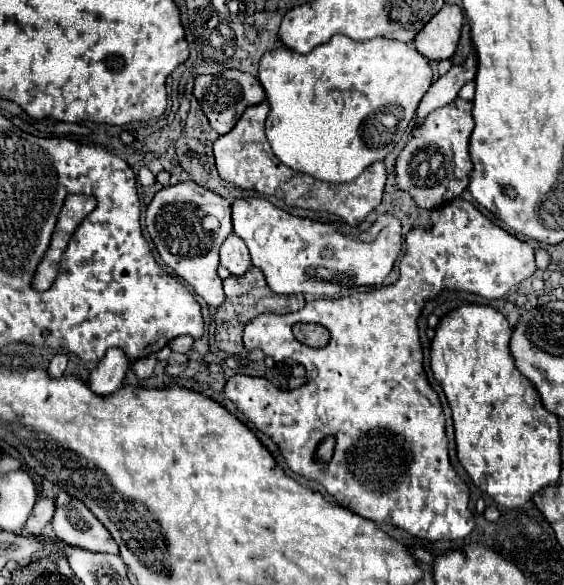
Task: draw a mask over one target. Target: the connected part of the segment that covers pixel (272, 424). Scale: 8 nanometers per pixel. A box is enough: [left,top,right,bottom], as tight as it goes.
[222,199,536,541]

